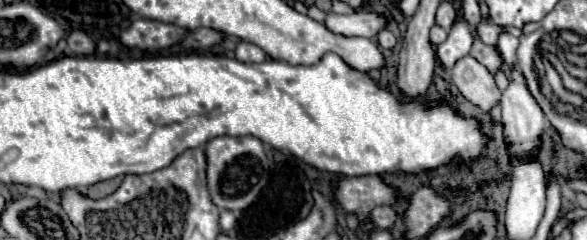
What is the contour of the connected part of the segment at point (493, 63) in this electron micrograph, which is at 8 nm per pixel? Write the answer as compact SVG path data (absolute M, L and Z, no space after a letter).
M478 37L474 39L474 45L472 45L472 49L470 49L470 55L472 55L478 63L482 63L492 75L496 75L498 71L502 71L504 57L500 55L498 47L486 45L486 43L482 43Z

